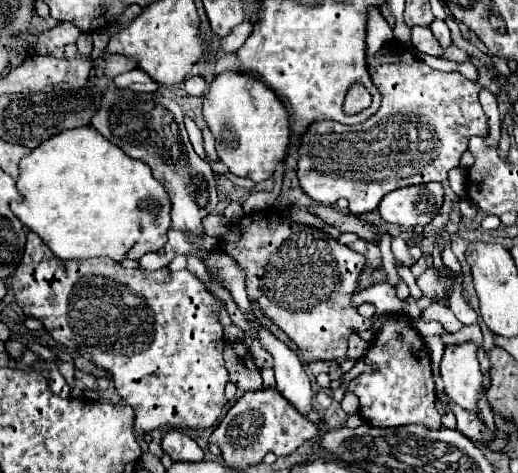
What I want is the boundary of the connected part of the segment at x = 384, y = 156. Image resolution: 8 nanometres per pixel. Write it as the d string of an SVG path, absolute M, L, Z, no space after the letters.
M388 40L368 58L368 72L382 96L380 110L358 126L344 126L332 120L310 124L302 136L298 158L298 180L310 198L322 204L334 204L338 198L346 198L350 202L350 212L358 216L376 210L380 200L396 188L448 180L448 172L458 166L460 156L468 148L468 140L472 136L488 136L490 132L488 116L478 102L478 92L482 88L490 90L494 96L502 92L502 84L498 82L500 76L492 68L478 66L478 82L468 80L460 72L442 74L424 64L406 44L396 40Z

